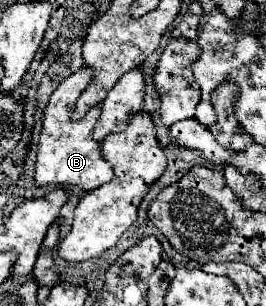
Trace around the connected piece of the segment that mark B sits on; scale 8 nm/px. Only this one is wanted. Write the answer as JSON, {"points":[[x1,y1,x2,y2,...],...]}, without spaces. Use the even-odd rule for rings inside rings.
{"points":[[84,66,78,72,70,74,50,96,50,102,46,106,46,116,44,116,44,128,40,134,40,150,38,150,38,160,36,160,36,184,38,186,78,186,84,192,96,190,98,186,106,184,112,180,114,172,112,166,102,158,100,142,94,142,92,130,98,122,101,114,101,105,96,105,86,113,86,118,72,120,72,110,76,106,76,100,80,94,86,90,94,76,94,70]]}

